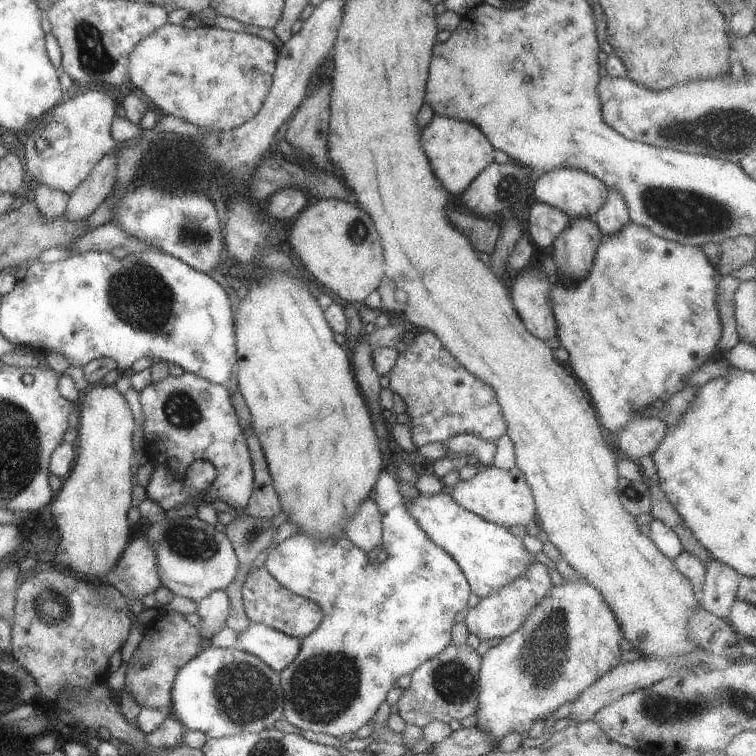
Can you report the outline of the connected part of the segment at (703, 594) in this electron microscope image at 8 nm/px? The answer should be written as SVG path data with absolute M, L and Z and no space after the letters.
M707 560L704 564L705 576L697 604L710 614L726 619L729 608L735 602L735 590L739 576L725 564L717 560Z

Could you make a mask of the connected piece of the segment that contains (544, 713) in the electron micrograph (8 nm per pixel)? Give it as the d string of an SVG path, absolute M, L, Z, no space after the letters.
M571 574L571 576L565 576L562 578L562 582L559 585L551 584L551 590L545 594L545 598L541 598L531 610L527 612L527 616L523 618L521 626L517 628L514 632L511 632L507 637L504 637L501 640L496 641L496 643L489 648L485 654L481 656L481 664L479 664L479 706L477 706L477 728L483 730L483 732L489 732L489 736L493 736L493 740L502 739L507 732L517 732L517 734L523 734L523 732L529 731L531 725L537 718L546 718L551 712L556 710L562 704L571 704L575 701L575 698L578 698L584 691L585 688L590 687L595 680L599 680L601 677L605 676L607 672L613 670L620 663L621 660L621 645L620 641L623 638L623 632L619 630L613 614L609 612L609 608L605 606L605 602L601 600L601 594L589 586L583 576L579 574Z

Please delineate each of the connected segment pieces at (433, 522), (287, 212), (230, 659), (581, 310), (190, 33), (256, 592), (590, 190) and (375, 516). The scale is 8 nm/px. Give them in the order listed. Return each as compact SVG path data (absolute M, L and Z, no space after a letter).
M441 491L433 496L418 496L404 502L405 508L421 526L425 536L451 556L465 576L470 592L479 599L489 596L497 588L513 584L515 578L521 578L521 574L525 574L529 564L538 563L535 554L529 554L525 550L521 538L513 536L507 528L482 520L463 510L449 498L447 491Z
M285 186L267 200L267 214L275 220L289 220L300 214L312 201L308 192Z
M204 645L187 664L181 666L171 684L171 706L168 710L187 731L199 731L206 739L219 738L240 733L257 733L273 728L274 722L282 719L283 696L279 676L261 663L255 656L232 647Z
M628 220L619 232L602 236L583 280L561 284L561 278L553 272L551 258L539 266L549 280L549 306L556 337L567 351L571 373L589 393L598 422L607 432L615 434L629 420L653 414L652 402L671 398L685 387L693 370L716 358L712 353L721 338L716 286L722 276L707 261L701 246L665 240Z
M163 24L152 34L141 38L125 54L127 81L140 90L160 114L172 115L210 131L229 131L248 122L259 110L266 97L276 63L277 50L264 38L243 31L229 31L198 24L197 28Z
M263 566L248 572L241 590L243 611L248 622L261 622L261 624L265 624L265 626L278 632L303 639L313 632L321 621L321 610L311 600L287 592L269 576L269 572L266 572Z
M553 168L548 172L536 174L531 189L535 202L553 206L553 208L565 212L571 219L579 218L579 216L592 218L593 212L601 207L605 194L607 194L607 188L605 184L601 183L601 180L591 176L585 170L577 170L577 168Z
M368 497L343 526L343 537L363 552L370 552L381 543L380 516L376 505Z

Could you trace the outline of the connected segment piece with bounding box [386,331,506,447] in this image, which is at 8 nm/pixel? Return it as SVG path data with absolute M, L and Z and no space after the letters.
M415 331L415 336L411 344L405 346L405 349L397 354L395 363L389 373L388 390L392 394L397 394L403 404L405 404L405 414L409 418L409 430L411 433L411 442L416 446L423 446L434 442L443 442L453 436L469 435L477 436L483 441L496 442L501 436L506 435L506 425L501 415L501 410L495 399L493 388L471 376L467 370L464 370L457 364L457 360L445 351L441 342L427 331Z

